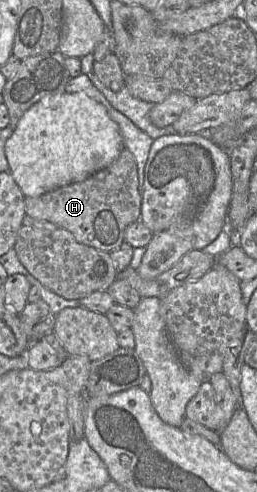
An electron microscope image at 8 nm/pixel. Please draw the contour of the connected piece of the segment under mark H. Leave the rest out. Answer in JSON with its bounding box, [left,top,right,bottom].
[25,147,141,252]

